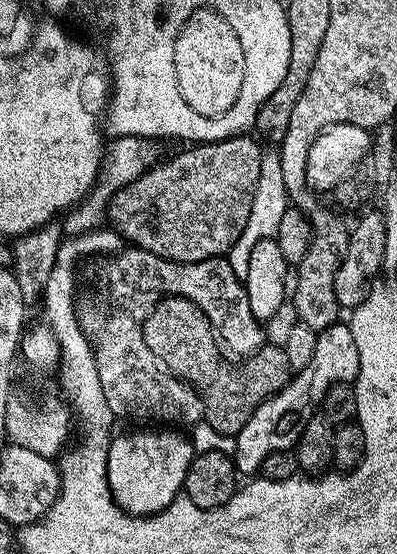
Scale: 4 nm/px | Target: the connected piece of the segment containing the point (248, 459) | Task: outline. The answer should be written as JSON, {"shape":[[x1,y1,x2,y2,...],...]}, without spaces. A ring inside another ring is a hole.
{"shape":[[337,323,319,330,310,363,298,370,286,387,282,387,274,396,266,398,256,408,254,415,250,415,246,427,242,427,242,431,236,434,234,460,237,474,259,474,260,465,268,455,291,450,299,439,304,424,328,396,330,386,355,382,359,370,358,346,354,344,351,324]]}

